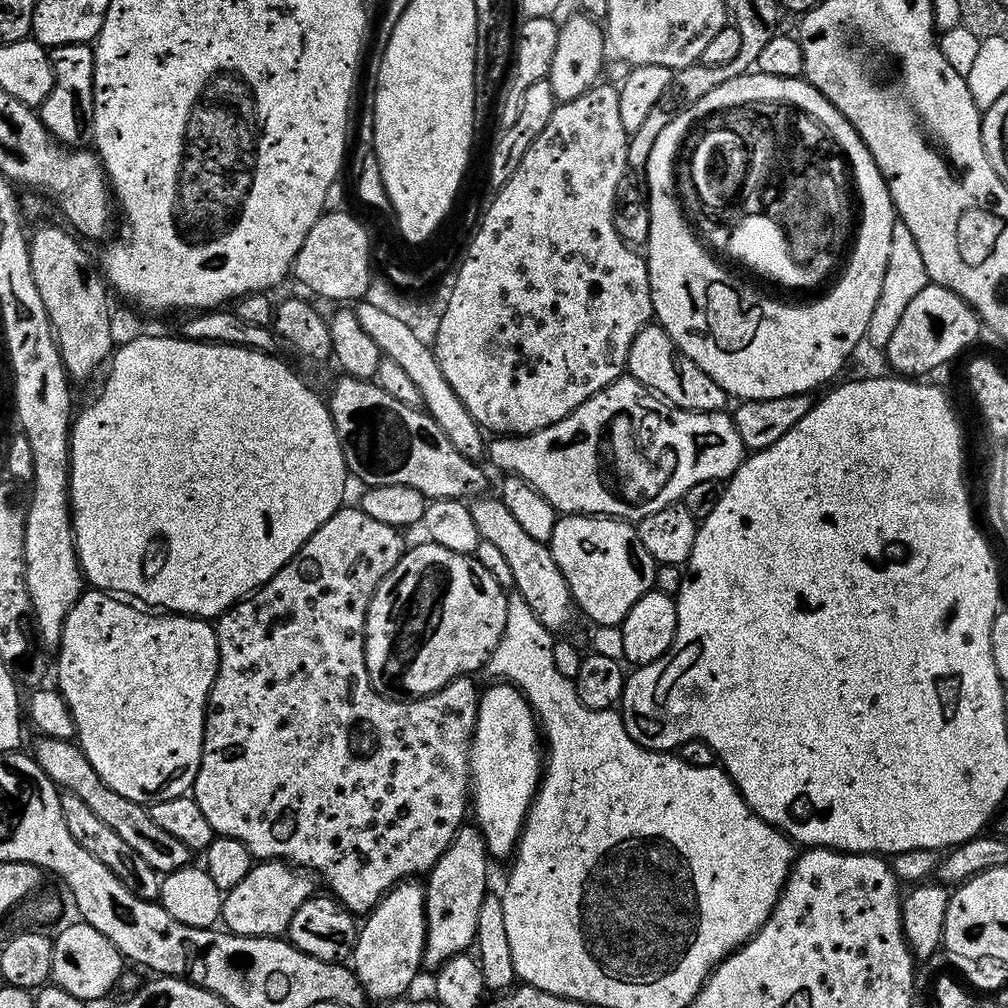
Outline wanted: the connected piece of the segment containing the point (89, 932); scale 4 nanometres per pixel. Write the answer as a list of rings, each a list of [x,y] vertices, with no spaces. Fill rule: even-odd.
[[[83,922],[68,924],[60,933],[55,933],[54,962],[52,963],[52,980],[64,991],[68,991],[85,1002],[100,1000],[120,980],[120,971],[126,967],[126,961],[120,951],[106,938],[106,934],[98,934],[94,926]]]

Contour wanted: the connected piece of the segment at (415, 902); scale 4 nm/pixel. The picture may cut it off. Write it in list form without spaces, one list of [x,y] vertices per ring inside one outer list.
[[[401,882],[367,913],[366,919],[359,929],[355,947],[350,957],[351,967],[356,979],[364,986],[367,999],[387,1002],[403,997],[404,992],[416,980],[416,975],[422,972],[424,962],[424,939],[426,938],[426,918],[424,917],[424,889],[416,882]]]

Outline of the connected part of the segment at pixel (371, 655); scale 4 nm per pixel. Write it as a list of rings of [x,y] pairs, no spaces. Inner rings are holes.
[[[431,542],[423,543],[416,544],[413,548],[411,545],[400,557],[394,570],[390,570],[390,574],[386,574],[383,582],[374,590],[374,594],[370,598],[370,606],[366,612],[366,626],[364,627],[364,657],[366,658],[366,670],[370,682],[376,687],[377,692],[399,694],[404,698],[429,696],[442,690],[442,686],[446,686],[452,680],[457,680],[460,676],[476,674],[479,668],[481,671],[487,665],[492,656],[492,651],[498,646],[498,642],[504,637],[506,630],[508,598],[506,589],[494,578],[494,574],[490,574],[490,570],[486,570],[486,566],[482,566],[482,562],[478,562],[475,555],[458,554],[454,550],[446,550],[446,546],[438,546]]]

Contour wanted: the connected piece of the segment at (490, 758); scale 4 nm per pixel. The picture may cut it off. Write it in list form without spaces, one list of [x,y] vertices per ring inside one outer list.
[[[492,682],[492,685],[489,686],[488,689],[483,689],[480,692],[480,704],[476,707],[476,729],[474,730],[474,734],[472,735],[472,757],[470,758],[470,762],[468,763],[468,767],[470,769],[470,800],[474,805],[474,812],[476,808],[476,817],[474,817],[475,823],[478,825],[480,829],[480,833],[484,836],[484,841],[486,842],[486,846],[488,847],[489,857],[496,858],[496,856],[508,856],[511,857],[513,853],[515,853],[516,845],[520,843],[520,833],[524,827],[524,822],[528,818],[528,811],[532,809],[532,802],[536,798],[536,789],[540,787],[540,781],[542,779],[542,732],[538,727],[538,721],[536,719],[536,713],[533,712],[531,704],[528,703],[528,697],[523,696],[520,690],[513,686],[513,684],[507,682]]]

